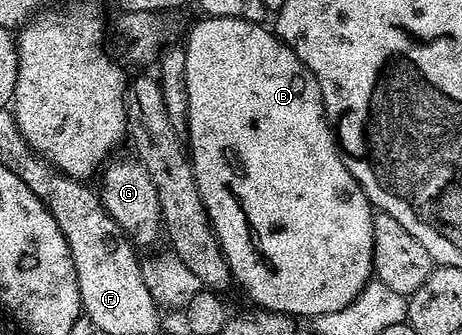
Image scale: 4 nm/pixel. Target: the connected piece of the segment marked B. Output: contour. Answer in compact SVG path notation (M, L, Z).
M204 16L201 19L201 22L197 26L195 23L186 35L186 92L188 93L186 146L190 151L194 180L198 184L202 204L206 208L216 239L220 241L221 252L229 264L235 285L240 285L256 301L255 305L259 309L273 310L275 314L315 316L326 312L338 312L338 308L346 308L346 304L354 301L362 292L364 285L373 277L374 207L346 168L337 135L324 112L324 97L318 80L282 39L277 38L269 27L267 30L267 25L237 18Z

